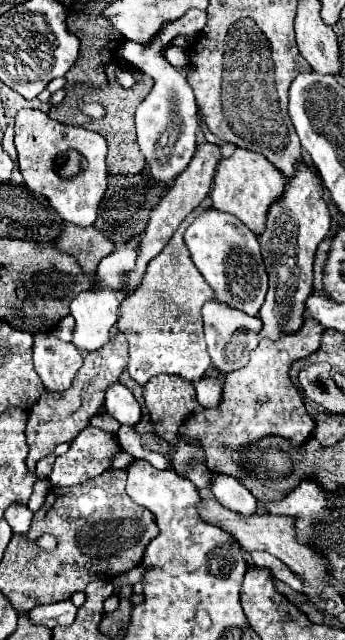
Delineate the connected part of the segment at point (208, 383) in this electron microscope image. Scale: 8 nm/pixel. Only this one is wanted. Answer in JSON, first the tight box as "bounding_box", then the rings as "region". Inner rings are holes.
{"bounding_box":[195,378,221,408],"region":[[[201,378],[195,382],[197,400],[205,408],[213,408],[221,400],[221,384],[217,378]]]}

